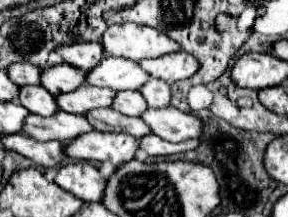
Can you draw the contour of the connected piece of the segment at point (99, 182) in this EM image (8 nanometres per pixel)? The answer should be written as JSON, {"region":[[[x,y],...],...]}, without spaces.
{"region":[[[75,161],[61,165],[55,183],[65,191],[73,193],[81,201],[99,201],[103,197],[105,179],[99,175],[97,167],[89,161]]]}

